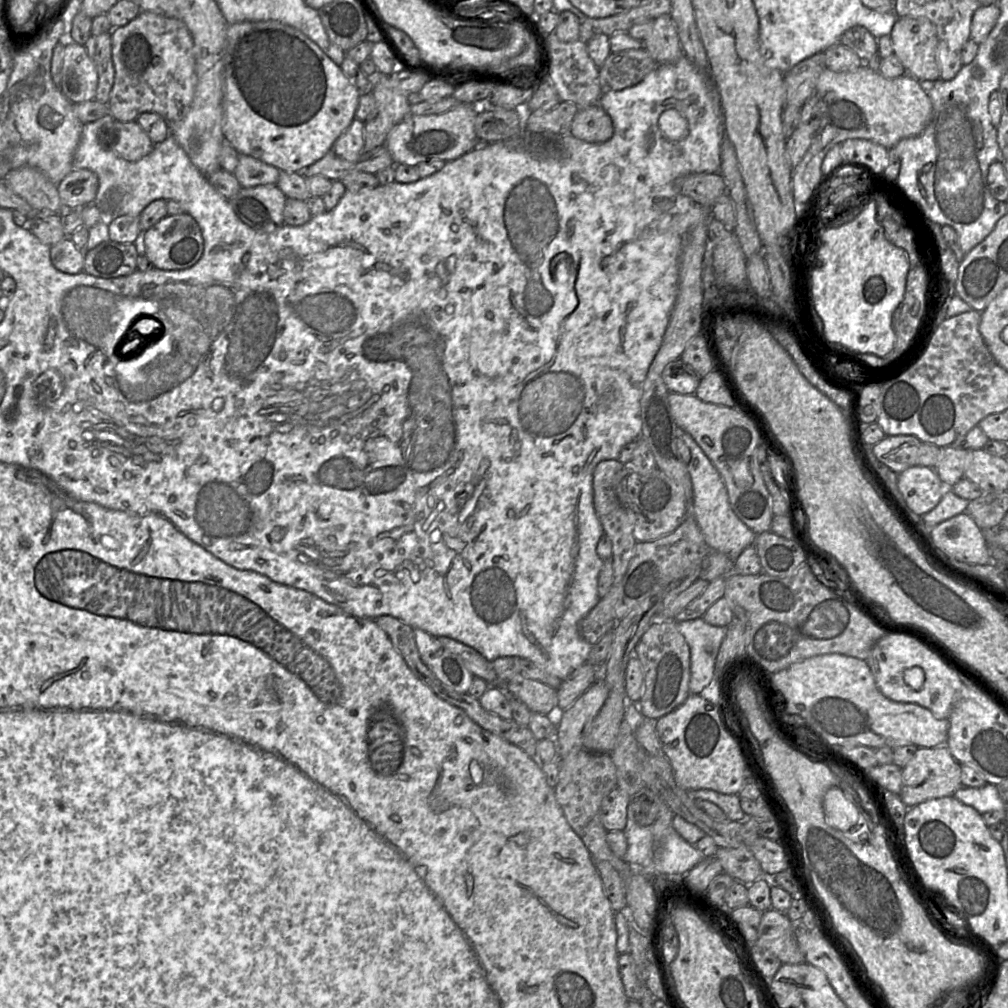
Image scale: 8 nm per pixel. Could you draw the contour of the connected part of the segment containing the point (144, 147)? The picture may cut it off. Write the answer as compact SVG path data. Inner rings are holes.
M110 115L98 133L98 142L105 150L118 157L135 162L148 155L154 148L153 142L136 121L119 122Z

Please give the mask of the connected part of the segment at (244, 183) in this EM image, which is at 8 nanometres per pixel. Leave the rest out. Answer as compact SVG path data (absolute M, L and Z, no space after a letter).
M239 154L238 164L233 175L241 187L250 188L258 185L276 184L280 171L256 158Z

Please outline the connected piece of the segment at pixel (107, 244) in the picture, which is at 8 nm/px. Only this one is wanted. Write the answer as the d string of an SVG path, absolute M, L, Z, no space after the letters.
M108 240L86 251L83 271L107 279L126 276L137 270L138 256L133 243Z

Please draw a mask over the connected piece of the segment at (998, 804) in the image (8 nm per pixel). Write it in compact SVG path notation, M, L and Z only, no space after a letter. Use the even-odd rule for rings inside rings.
M986 783L981 787L961 787L954 795L962 803L976 809L980 814L1005 810L1006 802L1000 797L997 785Z

